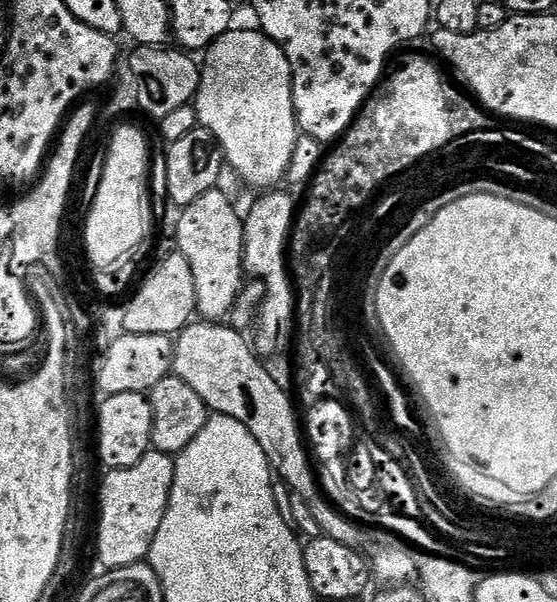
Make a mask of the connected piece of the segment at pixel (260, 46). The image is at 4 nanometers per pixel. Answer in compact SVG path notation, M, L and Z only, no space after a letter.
M231 29L223 37L219 37L213 42L213 46L208 48L207 54L203 59L201 67L201 86L197 89L197 98L195 106L197 108L197 118L200 126L206 127L213 138L217 140L217 146L221 148L221 154L224 162L233 166L233 171L245 183L250 183L253 187L265 187L261 189L273 189L278 186L277 183L285 175L285 170L289 167L289 162L293 159L293 150L297 147L297 139L299 140L299 128L297 126L297 114L295 113L295 105L293 104L293 74L291 67L287 61L283 49L273 39L265 38L260 30L254 31L237 31Z

